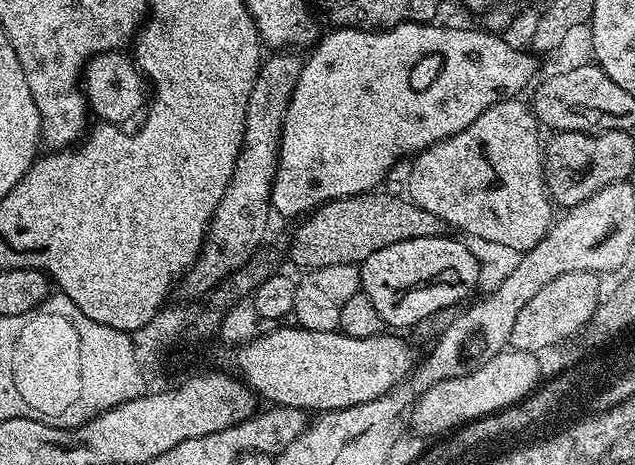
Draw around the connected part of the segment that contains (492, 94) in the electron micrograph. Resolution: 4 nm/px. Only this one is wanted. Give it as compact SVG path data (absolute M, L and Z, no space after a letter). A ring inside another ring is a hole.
M404 22L389 30L357 30L354 26L342 26L330 29L330 34L326 38L324 35L308 51L309 58L307 54L283 120L271 203L276 213L278 210L283 217L296 219L337 198L376 191L380 187L377 185L392 172L400 158L408 154L416 156L436 142L463 132L463 128L479 120L487 108L516 99L520 90L528 91L538 77L538 59L532 53L524 54L508 46L496 33L437 25ZM428 54L438 54L441 71L427 88L417 90L409 79L409 69Z

